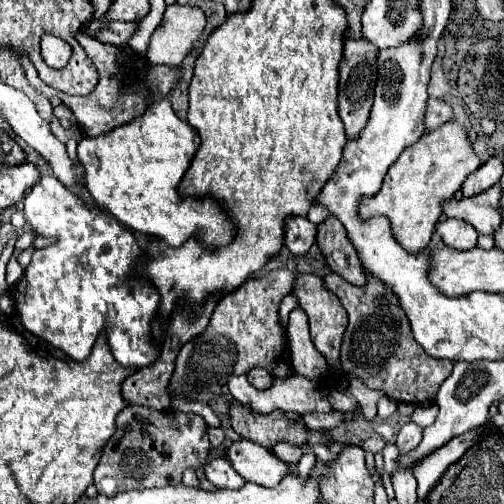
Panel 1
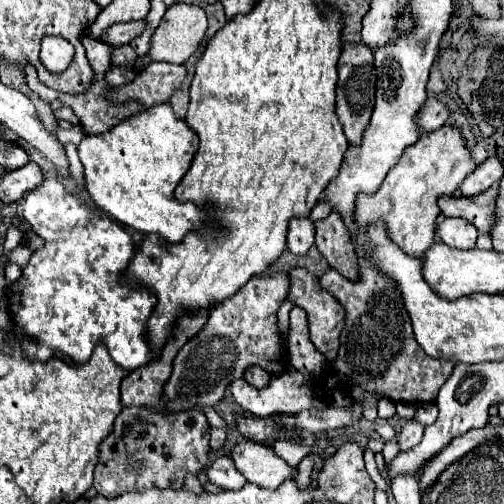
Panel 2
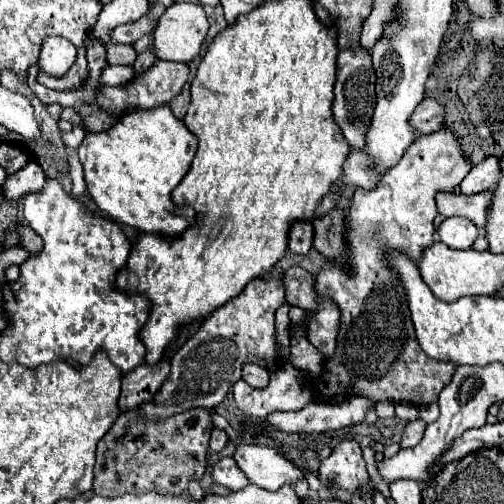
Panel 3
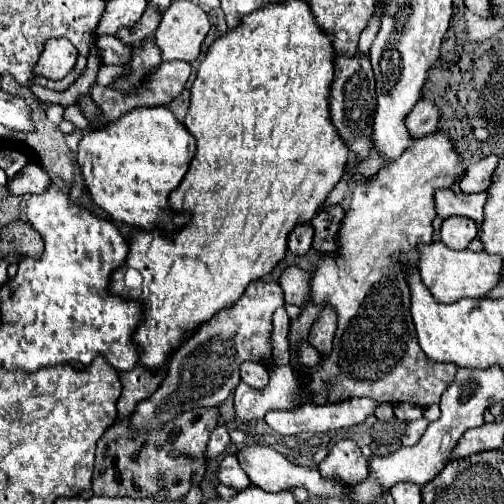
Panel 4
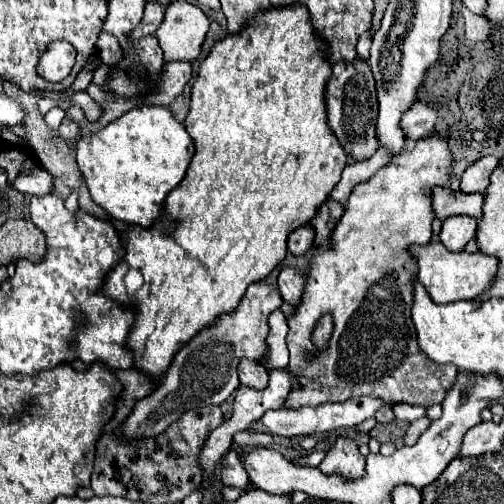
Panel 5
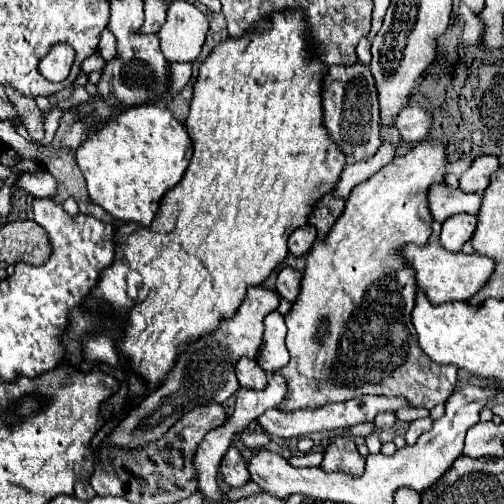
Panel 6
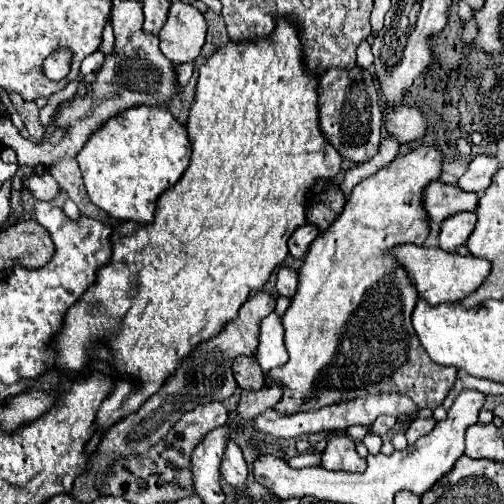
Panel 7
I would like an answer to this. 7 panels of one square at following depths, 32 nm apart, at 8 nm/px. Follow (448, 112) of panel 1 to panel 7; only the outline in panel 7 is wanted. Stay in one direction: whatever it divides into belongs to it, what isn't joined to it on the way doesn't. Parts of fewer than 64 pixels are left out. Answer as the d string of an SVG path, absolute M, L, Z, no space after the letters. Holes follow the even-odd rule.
M398 106L398 108L388 108L384 114L384 134L386 136L396 136L398 142L412 142L424 136L426 132L426 122L416 108L408 106Z

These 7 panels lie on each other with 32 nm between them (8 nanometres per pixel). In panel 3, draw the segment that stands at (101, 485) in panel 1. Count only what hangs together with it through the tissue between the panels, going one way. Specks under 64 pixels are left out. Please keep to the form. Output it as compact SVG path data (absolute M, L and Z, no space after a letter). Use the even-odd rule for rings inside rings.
M194 408L182 414L176 414L168 418L168 422L160 420L158 424L144 424L140 420L140 412L132 410L126 414L120 414L114 426L106 432L106 436L98 442L96 450L96 466L94 466L94 492L98 496L122 496L122 494L134 494L142 496L148 492L156 494L170 494L170 496L180 496L182 492L188 490L190 480L200 480L206 472L206 462L208 462L208 440L210 432L214 428L212 424L212 410L206 408Z

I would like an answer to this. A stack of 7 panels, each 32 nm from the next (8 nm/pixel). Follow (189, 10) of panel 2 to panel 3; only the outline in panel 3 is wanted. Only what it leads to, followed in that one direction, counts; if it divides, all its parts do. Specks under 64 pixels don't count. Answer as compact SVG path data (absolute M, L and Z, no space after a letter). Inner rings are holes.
M174 2L158 20L152 48L160 60L190 62L198 56L208 26L200 4Z

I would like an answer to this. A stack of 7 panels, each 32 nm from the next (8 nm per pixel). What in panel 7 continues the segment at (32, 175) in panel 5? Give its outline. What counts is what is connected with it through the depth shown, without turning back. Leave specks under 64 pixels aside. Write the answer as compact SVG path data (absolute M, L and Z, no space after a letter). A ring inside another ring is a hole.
M50 172L30 176L24 186L34 194L36 200L48 200L48 202L52 202L58 196L58 192L60 192L58 182L52 178Z

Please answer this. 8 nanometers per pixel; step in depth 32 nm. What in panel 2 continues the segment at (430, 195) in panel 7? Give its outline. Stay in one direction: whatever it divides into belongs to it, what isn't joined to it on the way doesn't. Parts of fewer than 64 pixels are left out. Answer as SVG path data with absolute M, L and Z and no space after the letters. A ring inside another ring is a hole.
M488 188L482 194L476 196L440 196L438 206L440 206L440 214L444 216L458 216L458 218L466 218L468 222L472 222L478 232L488 234L488 224L492 224L492 200L496 198L496 188Z

